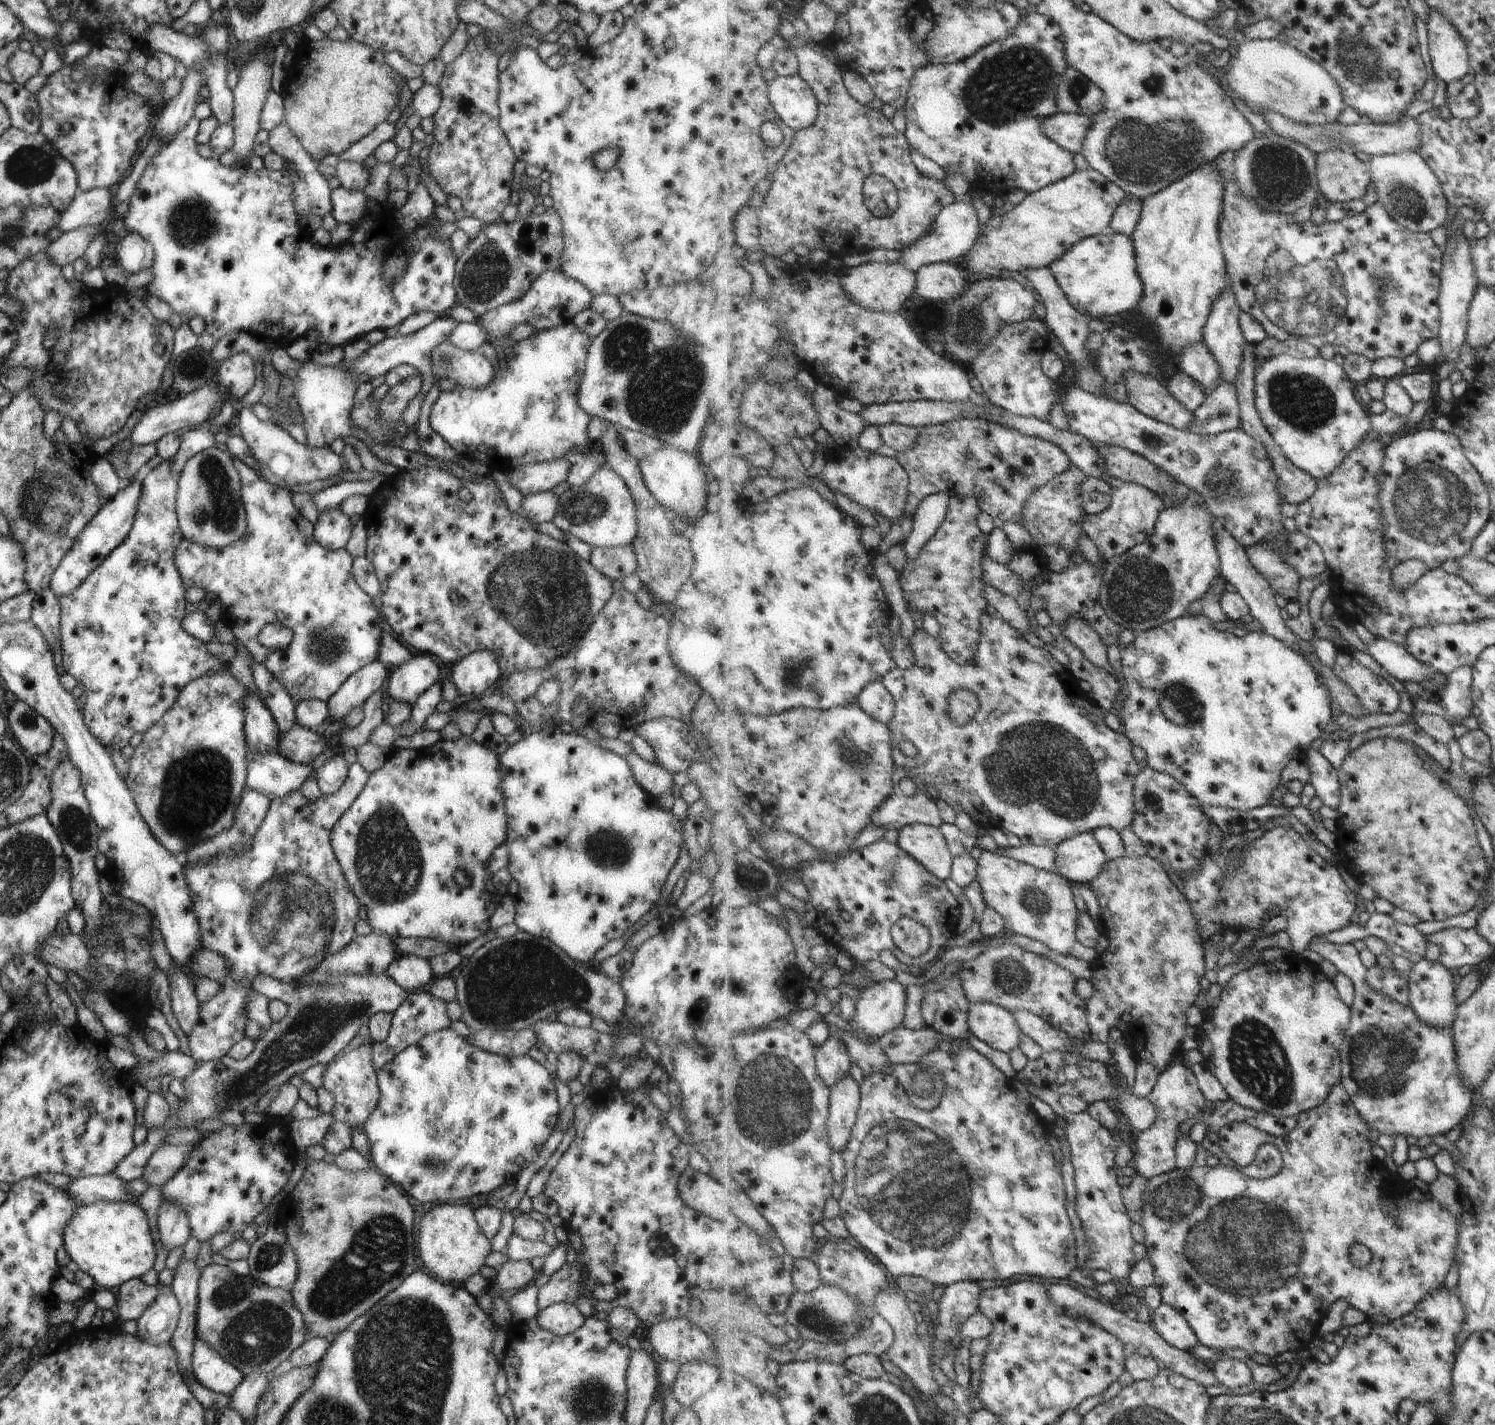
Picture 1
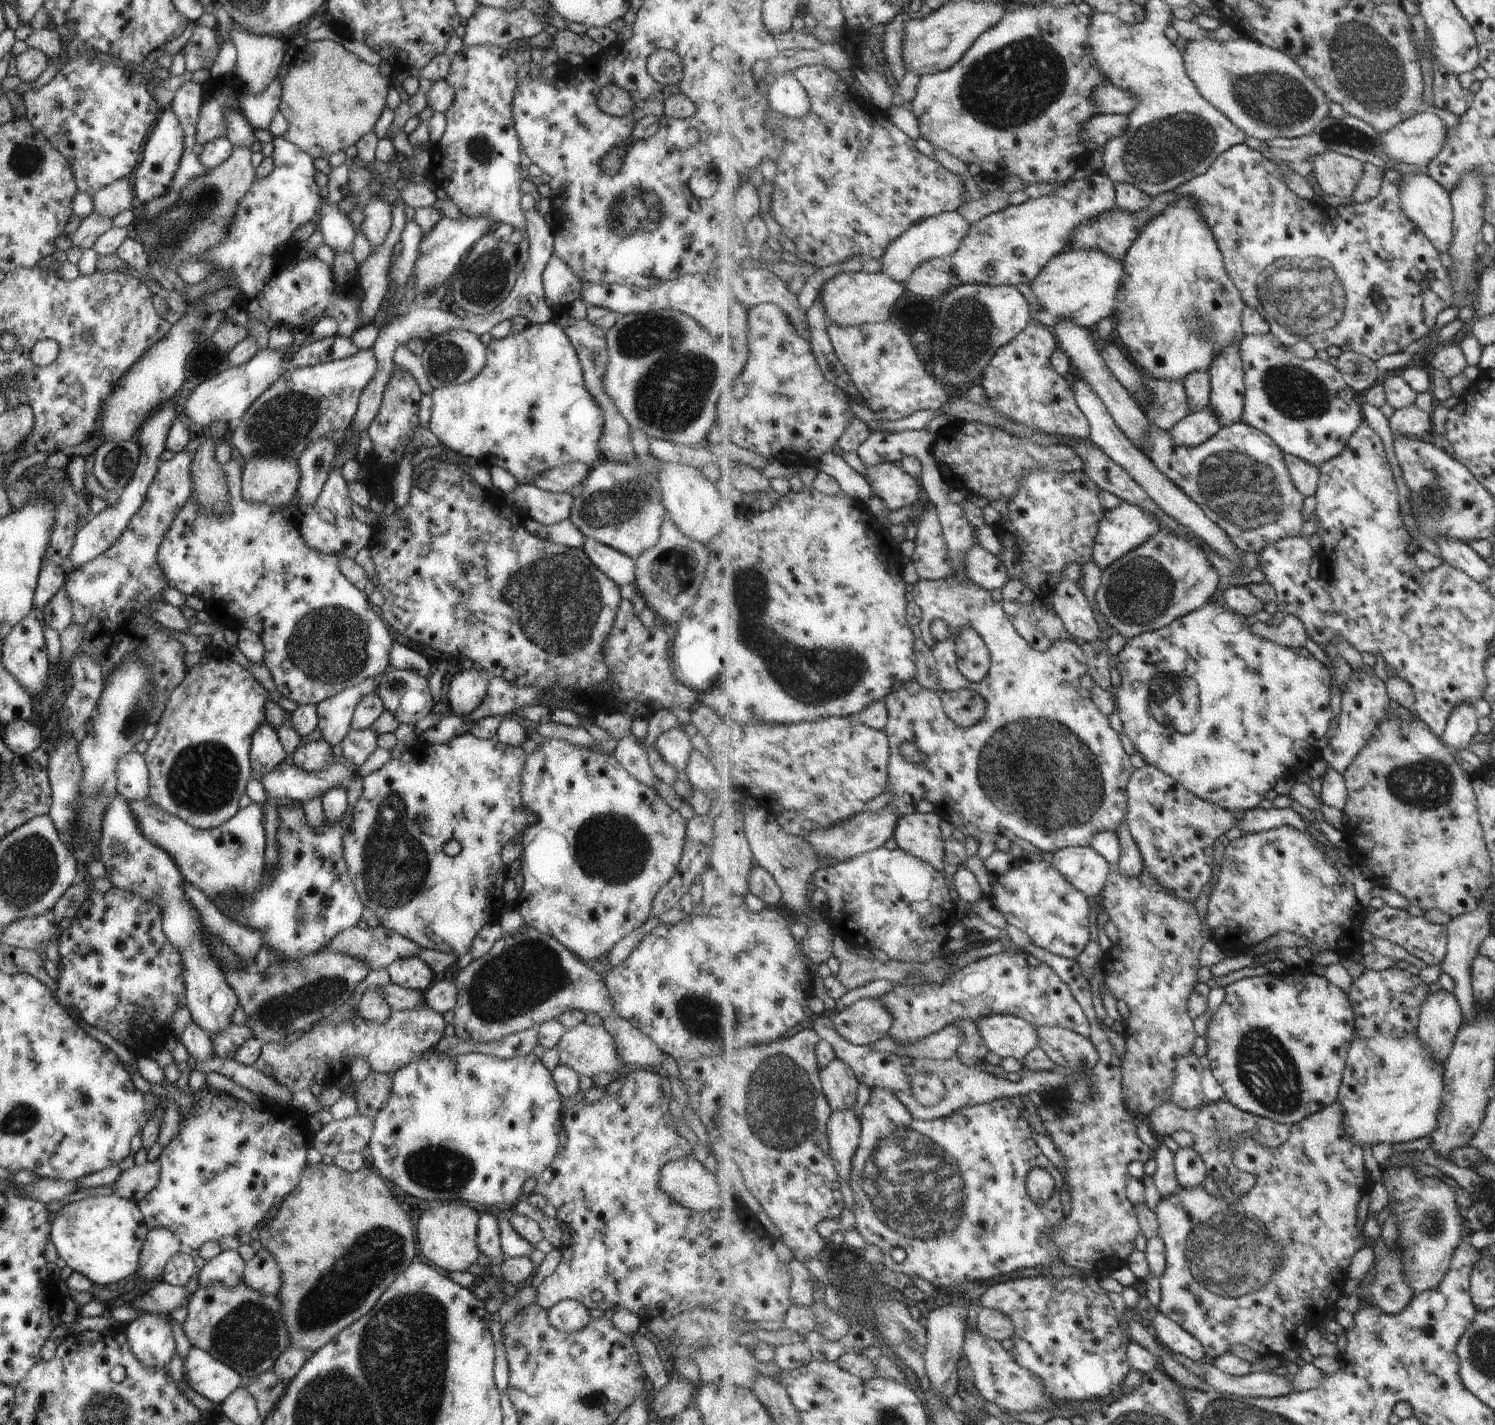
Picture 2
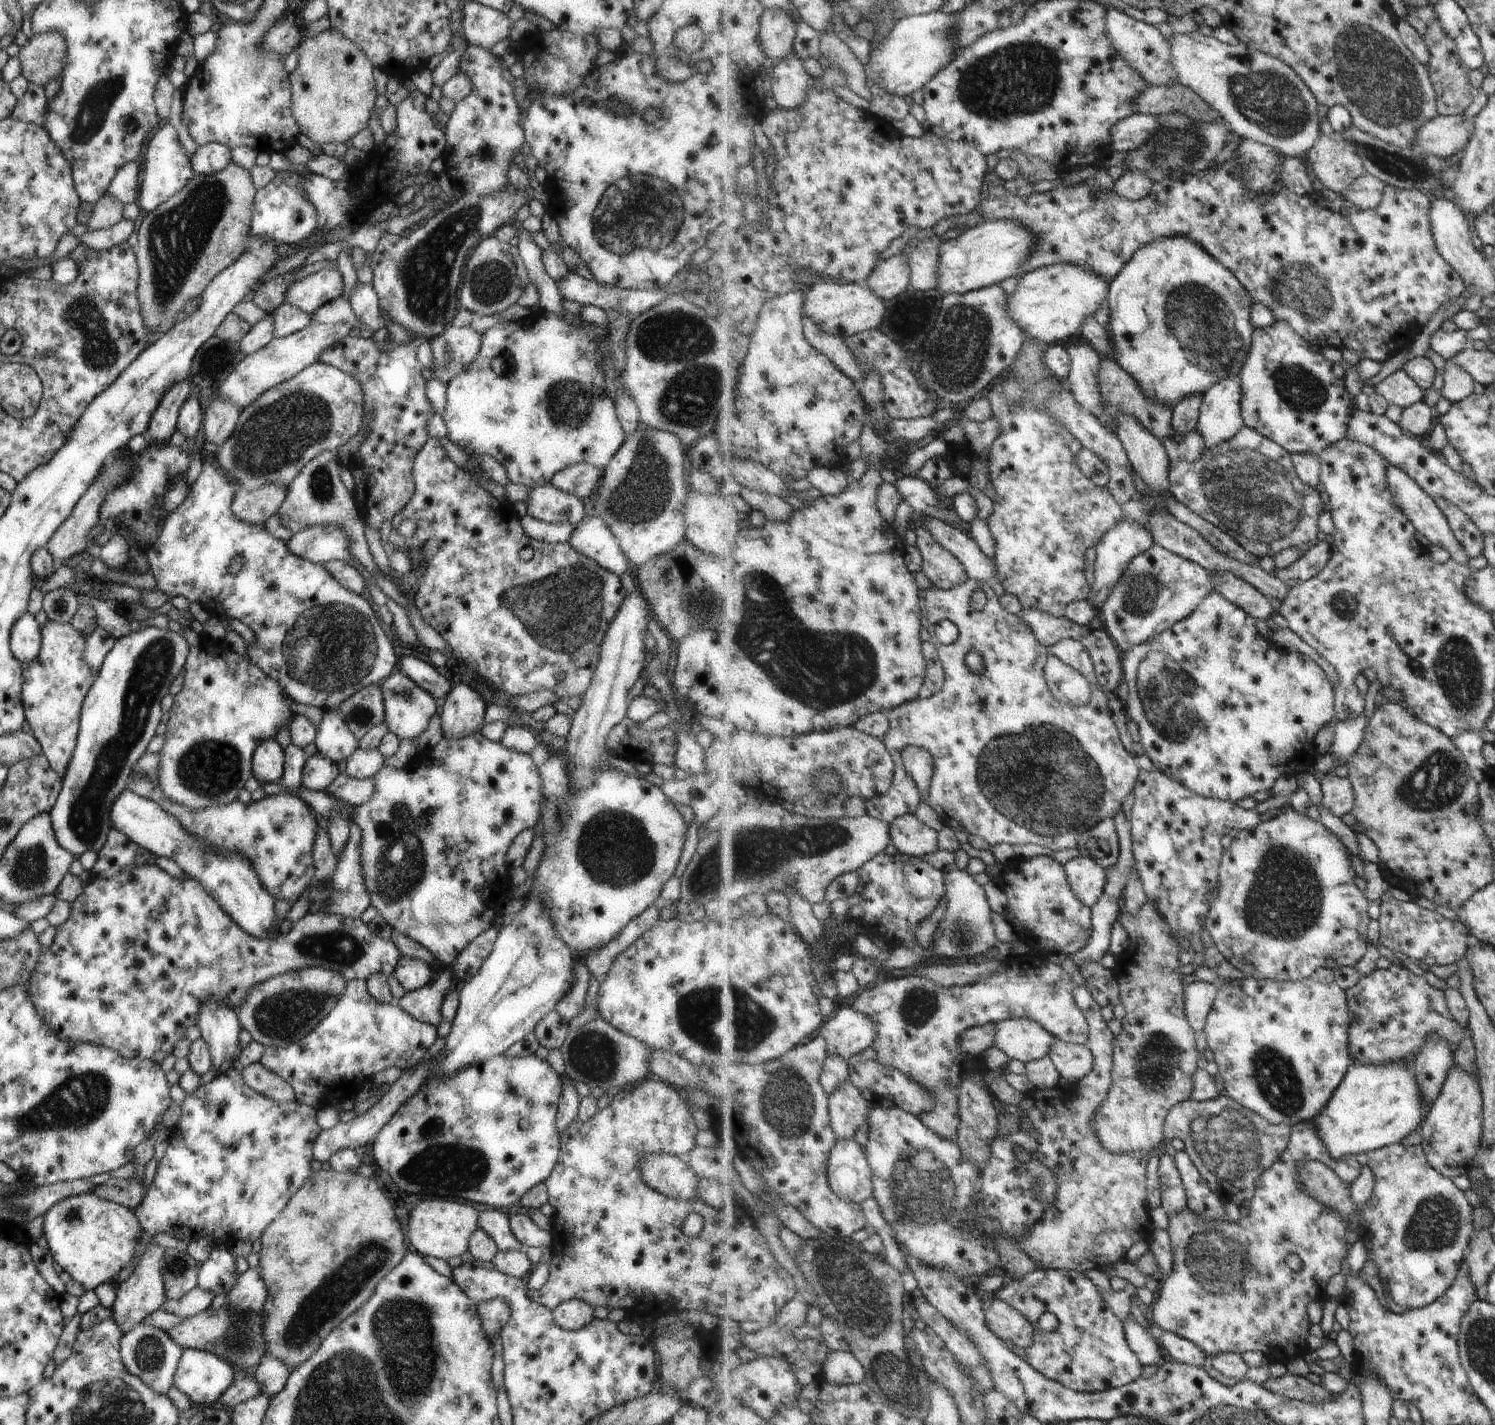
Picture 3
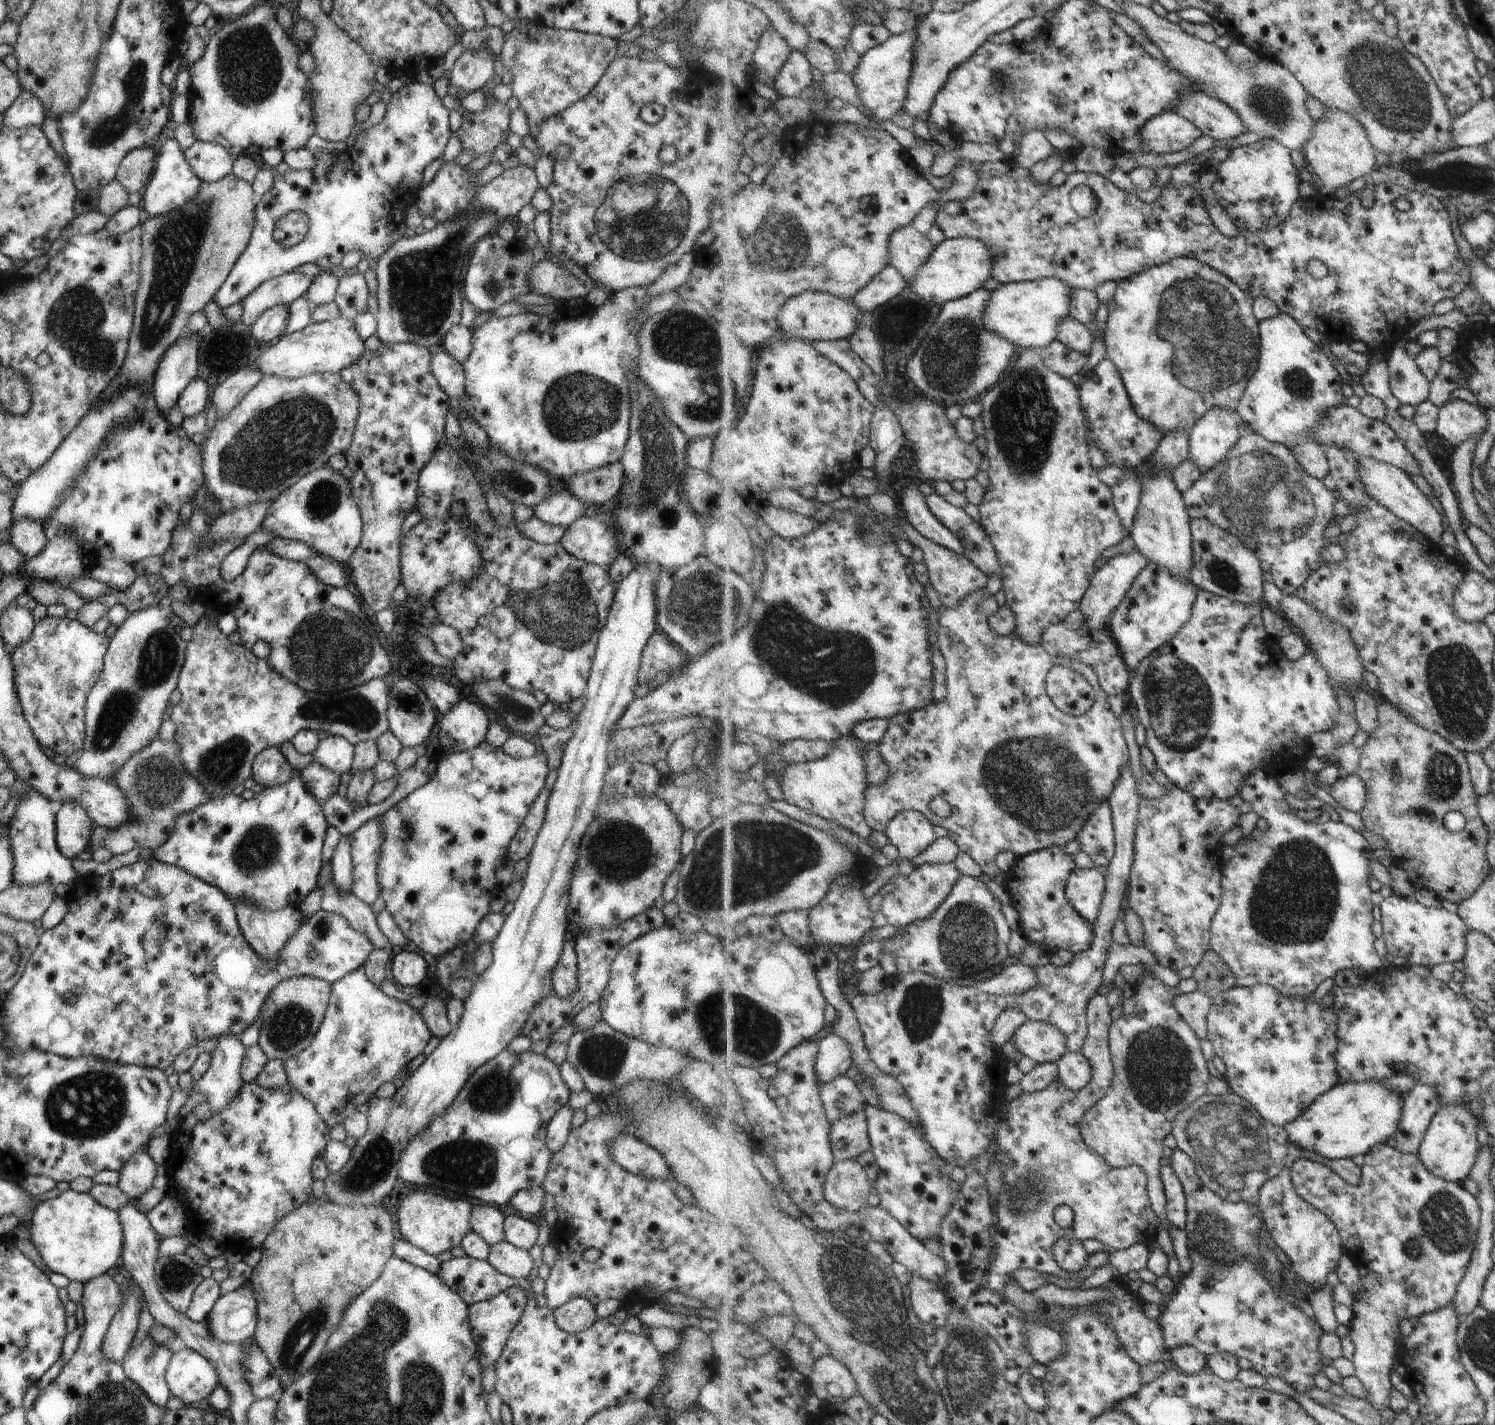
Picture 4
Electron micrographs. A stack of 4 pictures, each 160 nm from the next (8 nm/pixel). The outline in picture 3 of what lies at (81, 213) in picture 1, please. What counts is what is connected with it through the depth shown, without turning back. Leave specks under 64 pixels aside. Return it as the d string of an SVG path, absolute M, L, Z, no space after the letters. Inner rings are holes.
M131 160L123 164L111 178L105 194L121 202L123 206L134 203L137 199L137 174L139 174L139 160Z

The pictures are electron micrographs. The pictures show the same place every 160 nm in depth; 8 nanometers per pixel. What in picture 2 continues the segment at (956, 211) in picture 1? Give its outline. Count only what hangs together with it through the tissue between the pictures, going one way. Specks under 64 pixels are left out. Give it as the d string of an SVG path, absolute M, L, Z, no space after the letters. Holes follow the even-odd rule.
M958 211L941 213L929 219L919 220L888 248L885 256L880 259L880 272L885 272L893 280L906 284L921 264L935 258L945 259L958 251L963 240L967 238L969 230L971 230L971 224Z

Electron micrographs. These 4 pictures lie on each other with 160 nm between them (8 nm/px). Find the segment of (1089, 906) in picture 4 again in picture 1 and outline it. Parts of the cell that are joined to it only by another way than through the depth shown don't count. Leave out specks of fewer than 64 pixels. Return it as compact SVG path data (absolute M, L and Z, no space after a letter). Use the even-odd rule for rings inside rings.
M1083 832L1054 849L1062 876L1072 884L1089 885L1103 870L1108 857L1094 832Z

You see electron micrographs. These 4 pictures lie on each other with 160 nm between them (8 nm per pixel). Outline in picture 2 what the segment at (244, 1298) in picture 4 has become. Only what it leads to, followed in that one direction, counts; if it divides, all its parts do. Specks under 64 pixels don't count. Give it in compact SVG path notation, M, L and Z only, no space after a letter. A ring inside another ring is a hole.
M259 1248L254 1258L245 1261L243 1284L259 1294L276 1295L281 1286L281 1270L267 1248Z

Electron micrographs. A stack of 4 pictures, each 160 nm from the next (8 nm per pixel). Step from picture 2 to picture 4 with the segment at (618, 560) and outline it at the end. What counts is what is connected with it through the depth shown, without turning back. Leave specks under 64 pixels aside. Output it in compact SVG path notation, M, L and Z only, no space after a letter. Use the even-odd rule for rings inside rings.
M583 515L565 527L558 543L576 559L603 566L619 552L616 539L614 528Z

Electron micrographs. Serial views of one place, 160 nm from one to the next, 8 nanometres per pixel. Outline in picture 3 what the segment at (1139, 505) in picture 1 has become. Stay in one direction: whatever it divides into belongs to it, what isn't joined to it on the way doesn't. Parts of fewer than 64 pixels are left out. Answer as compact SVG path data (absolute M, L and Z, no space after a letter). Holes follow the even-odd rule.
M1123 518L1121 523L1115 524L1108 532L1105 532L1100 544L1097 544L1095 548L1094 583L1091 587L1092 595L1089 599L1093 607L1099 609L1105 604L1105 600L1109 600L1113 588L1117 586L1119 580L1121 580L1121 576L1125 574L1125 570L1131 564L1131 560L1137 558L1143 552L1147 552L1153 546L1156 546L1153 534L1147 532L1147 528L1143 528L1141 524L1137 524L1137 522L1129 520L1129 518Z

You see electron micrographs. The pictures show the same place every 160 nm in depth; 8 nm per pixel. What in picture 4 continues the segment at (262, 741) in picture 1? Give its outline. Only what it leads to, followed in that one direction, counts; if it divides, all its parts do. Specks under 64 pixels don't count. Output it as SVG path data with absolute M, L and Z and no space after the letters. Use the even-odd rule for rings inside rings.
M278 746L258 752L252 762L252 779L264 787L276 787L289 780L294 771L281 755Z

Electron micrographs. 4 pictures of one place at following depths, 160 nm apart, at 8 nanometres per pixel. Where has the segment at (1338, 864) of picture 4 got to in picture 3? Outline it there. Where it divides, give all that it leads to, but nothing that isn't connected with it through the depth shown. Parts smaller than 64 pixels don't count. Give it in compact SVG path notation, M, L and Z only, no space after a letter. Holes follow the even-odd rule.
M1287 809L1281 811L1266 822L1259 824L1251 830L1239 832L1237 838L1232 840L1232 845L1224 850L1222 864L1220 868L1220 888L1216 899L1212 903L1212 910L1207 916L1207 930L1211 936L1214 946L1235 966L1243 970L1247 977L1263 978L1270 980L1283 980L1299 982L1305 978L1315 977L1315 972L1321 968L1341 968L1341 966L1353 967L1365 954L1369 948L1369 938L1367 938L1367 928L1369 928L1369 905L1370 900L1363 896L1363 892L1357 888L1357 874L1351 864L1351 856L1345 844L1331 834L1320 820L1311 820L1309 816L1301 816L1295 810Z

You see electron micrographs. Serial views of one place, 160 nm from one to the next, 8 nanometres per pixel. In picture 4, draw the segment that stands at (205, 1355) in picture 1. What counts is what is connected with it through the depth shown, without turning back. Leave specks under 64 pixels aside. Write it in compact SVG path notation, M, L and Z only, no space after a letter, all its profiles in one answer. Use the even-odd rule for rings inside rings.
M183 1348L171 1355L164 1377L170 1394L185 1405L201 1405L218 1384L217 1373L200 1354Z

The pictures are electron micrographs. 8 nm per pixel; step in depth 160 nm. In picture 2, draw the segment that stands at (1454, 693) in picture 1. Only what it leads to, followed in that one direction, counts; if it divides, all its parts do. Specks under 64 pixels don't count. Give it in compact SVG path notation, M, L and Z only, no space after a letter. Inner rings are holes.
M1459 704L1453 714L1447 720L1447 729L1444 736L1440 737L1443 744L1448 745L1451 750L1468 750L1474 744L1473 738L1479 733L1479 716L1473 704Z

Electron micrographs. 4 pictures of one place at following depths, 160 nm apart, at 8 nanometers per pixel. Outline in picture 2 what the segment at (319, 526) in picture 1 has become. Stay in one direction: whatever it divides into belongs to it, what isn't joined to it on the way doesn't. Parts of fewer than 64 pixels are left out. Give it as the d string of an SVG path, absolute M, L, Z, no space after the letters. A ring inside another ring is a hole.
M331 468L319 497L313 502L313 507L302 514L298 522L299 534L301 540L305 540L305 546L347 559L353 559L361 548L366 548L370 528L354 518L351 504L348 484L343 479L340 468Z

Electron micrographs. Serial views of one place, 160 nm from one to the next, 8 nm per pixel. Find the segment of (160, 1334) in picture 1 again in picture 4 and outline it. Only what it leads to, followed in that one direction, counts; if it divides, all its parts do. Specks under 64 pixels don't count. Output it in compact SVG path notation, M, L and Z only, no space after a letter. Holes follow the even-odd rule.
M145 1335L139 1346L128 1349L121 1360L125 1376L158 1407L164 1407L171 1395L164 1377L171 1355L169 1349Z

